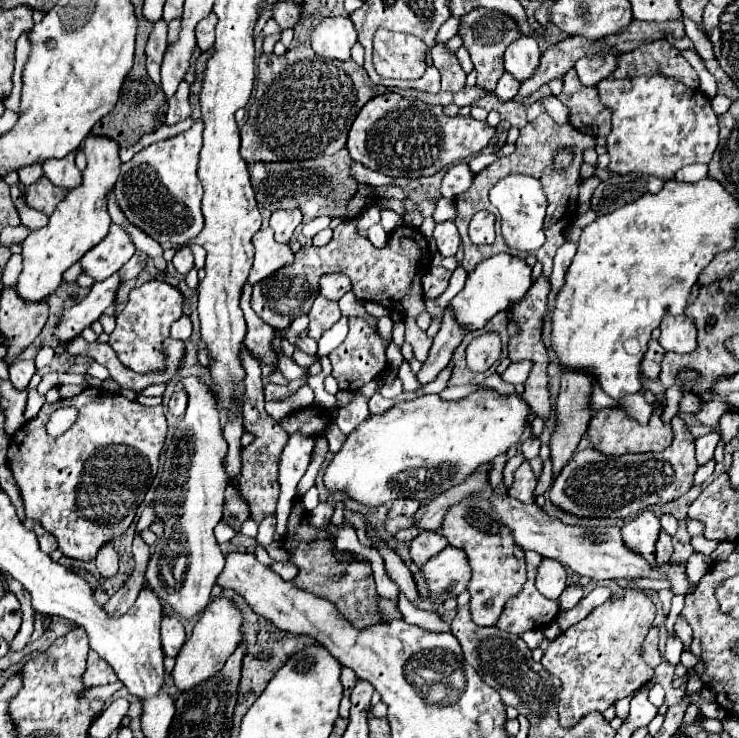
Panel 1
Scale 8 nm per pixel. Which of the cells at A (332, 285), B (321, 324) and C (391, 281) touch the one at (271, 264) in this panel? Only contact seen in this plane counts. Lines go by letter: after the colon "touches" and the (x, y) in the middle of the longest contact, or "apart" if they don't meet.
A: apart
B: apart
C: touches (274, 272)

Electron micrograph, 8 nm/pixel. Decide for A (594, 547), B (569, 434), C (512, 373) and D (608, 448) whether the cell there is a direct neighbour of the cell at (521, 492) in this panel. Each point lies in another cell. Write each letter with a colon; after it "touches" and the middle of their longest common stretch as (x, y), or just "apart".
A: touches (520, 500)
B: apart
C: apart
D: apart

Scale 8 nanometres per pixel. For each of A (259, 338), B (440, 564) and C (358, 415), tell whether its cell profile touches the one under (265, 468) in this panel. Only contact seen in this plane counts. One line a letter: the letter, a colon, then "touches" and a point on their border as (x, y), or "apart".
A: touches (251, 353)
B: apart
C: apart

